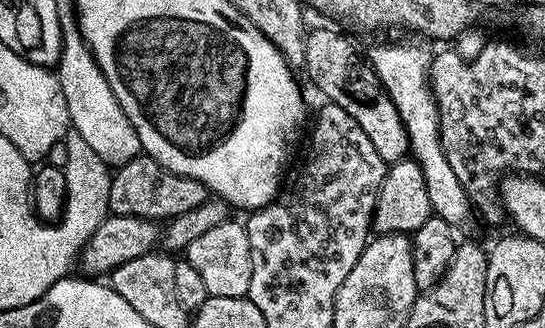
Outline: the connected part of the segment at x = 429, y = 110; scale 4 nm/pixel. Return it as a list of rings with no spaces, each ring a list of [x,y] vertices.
[[[404,37],[401,43],[380,43],[377,47],[372,47],[366,52],[366,59],[374,73],[380,79],[390,100],[394,103],[394,108],[398,111],[402,125],[405,126],[409,137],[410,155],[416,160],[416,164],[422,169],[422,177],[426,179],[426,193],[430,197],[430,205],[433,212],[439,218],[453,225],[459,224],[460,207],[469,206],[468,196],[464,194],[462,185],[458,177],[454,177],[454,169],[450,169],[450,161],[446,161],[446,153],[440,144],[440,114],[436,108],[436,98],[432,96],[432,84],[428,82],[428,70],[432,67],[433,48],[423,38]]]

